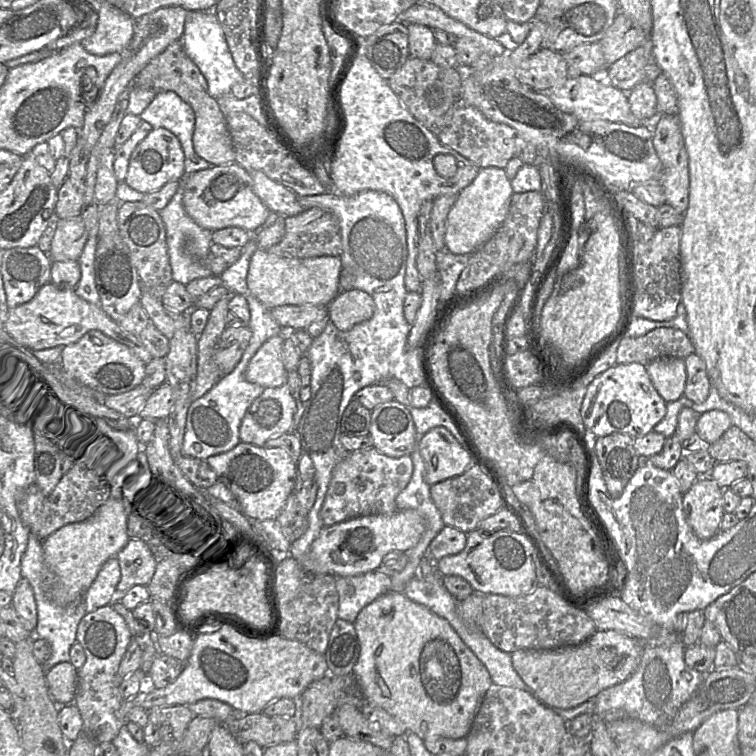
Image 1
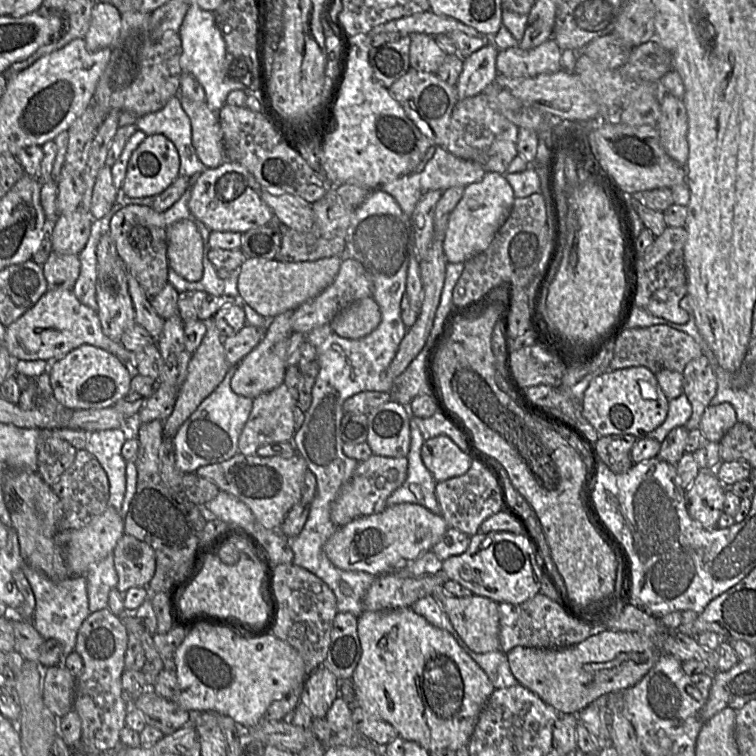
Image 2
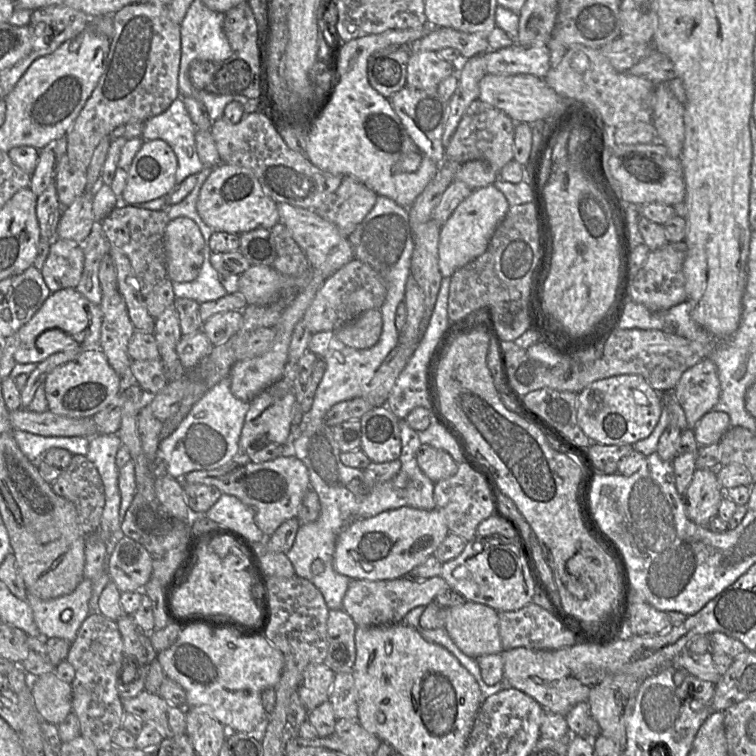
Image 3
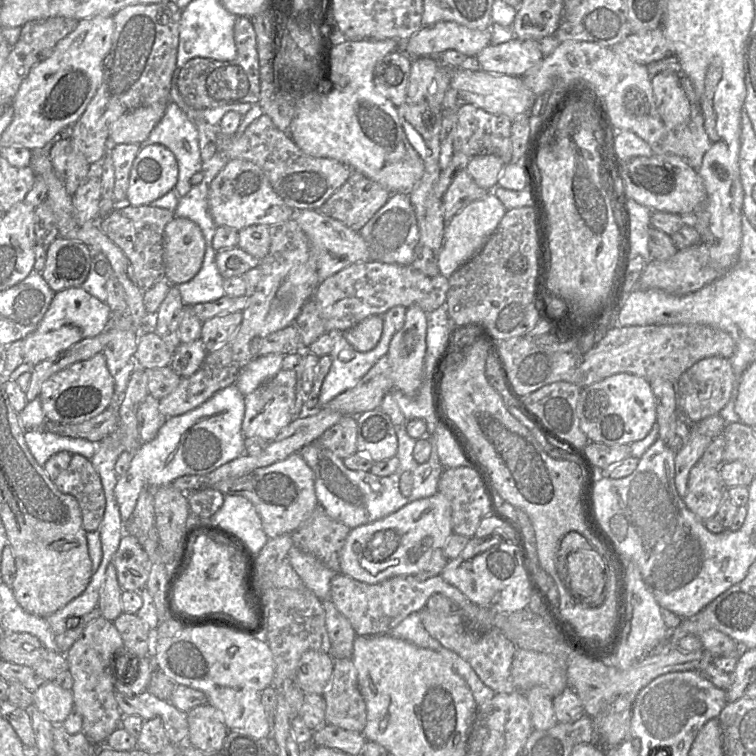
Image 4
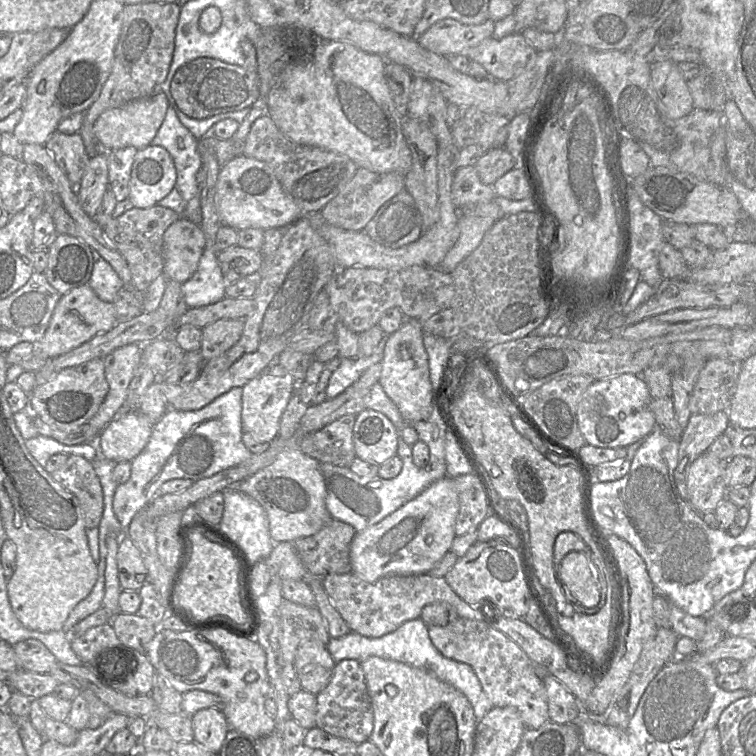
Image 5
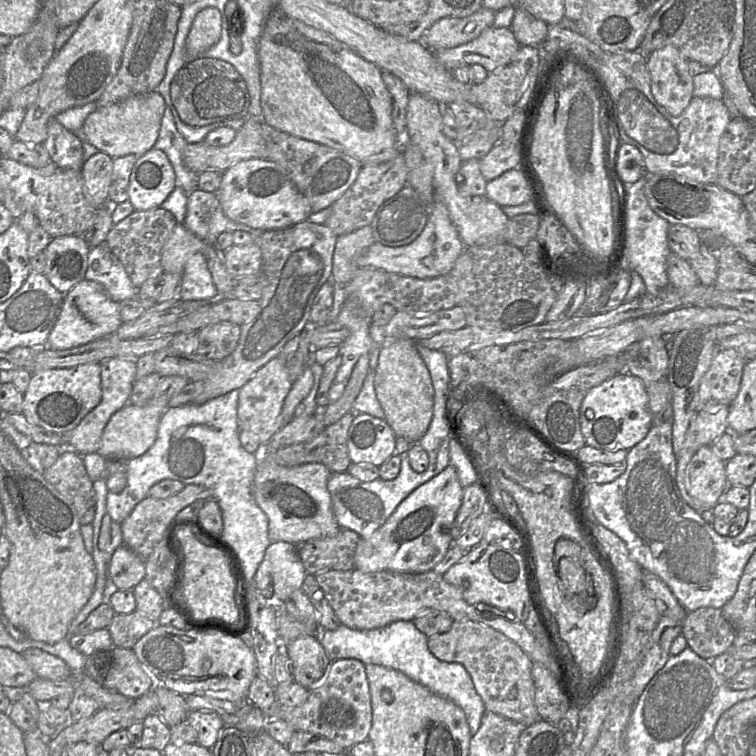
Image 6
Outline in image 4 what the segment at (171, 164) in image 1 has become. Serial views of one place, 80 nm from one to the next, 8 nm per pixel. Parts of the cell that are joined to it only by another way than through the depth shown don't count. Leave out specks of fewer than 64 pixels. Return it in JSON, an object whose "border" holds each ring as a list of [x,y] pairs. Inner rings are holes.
{"border":[[[143,144],[132,163],[126,199],[130,206],[149,205],[174,190],[177,180],[174,154],[161,144]]]}

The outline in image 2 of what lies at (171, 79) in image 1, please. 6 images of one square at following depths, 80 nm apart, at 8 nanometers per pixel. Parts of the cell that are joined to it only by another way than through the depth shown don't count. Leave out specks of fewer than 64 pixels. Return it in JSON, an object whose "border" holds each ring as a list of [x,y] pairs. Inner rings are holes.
{"border":[[[180,89],[179,95],[176,96],[179,97],[182,108],[190,118],[192,127],[192,144],[198,158],[206,168],[217,168],[226,161],[218,113],[211,110],[205,101],[197,102],[187,97],[182,97],[180,95]]]}

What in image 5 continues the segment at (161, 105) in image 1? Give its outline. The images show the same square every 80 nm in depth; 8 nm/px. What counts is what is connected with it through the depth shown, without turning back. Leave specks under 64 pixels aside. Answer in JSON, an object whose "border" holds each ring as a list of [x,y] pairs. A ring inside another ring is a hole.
{"border":[[[169,107],[150,144],[163,147],[171,155],[177,173],[175,187],[185,202],[199,193],[196,174],[202,168],[202,158],[198,143],[199,140],[180,122],[175,110]]]}

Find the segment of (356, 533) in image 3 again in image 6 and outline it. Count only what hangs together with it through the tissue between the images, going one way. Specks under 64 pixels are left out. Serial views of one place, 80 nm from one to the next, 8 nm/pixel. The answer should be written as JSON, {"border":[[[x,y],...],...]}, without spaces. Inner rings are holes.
{"border":[[[452,465],[415,489],[369,538],[360,537],[354,556],[355,568],[362,572],[432,570],[453,545],[451,527],[462,503],[463,489]]]}

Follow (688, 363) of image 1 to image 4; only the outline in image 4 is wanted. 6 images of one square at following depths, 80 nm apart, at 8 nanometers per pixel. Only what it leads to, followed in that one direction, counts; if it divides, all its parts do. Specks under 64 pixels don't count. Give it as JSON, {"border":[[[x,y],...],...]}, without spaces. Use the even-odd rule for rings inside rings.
{"border":[[[708,357],[695,363],[675,381],[675,394],[690,423],[698,424],[701,420],[720,413],[732,396],[735,382],[736,376],[729,358]]]}

